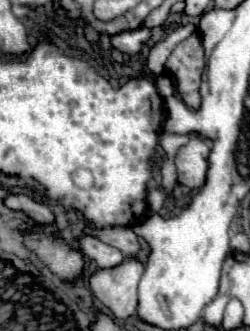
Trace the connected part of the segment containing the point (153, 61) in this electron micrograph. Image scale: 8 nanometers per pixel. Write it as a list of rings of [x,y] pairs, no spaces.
[[[172,32],[168,38],[164,38],[162,42],[158,42],[152,50],[150,50],[150,56],[148,56],[148,66],[154,74],[162,74],[164,72],[164,62],[166,58],[170,56],[170,52],[174,50],[174,46],[184,38],[184,34],[180,32]]]

